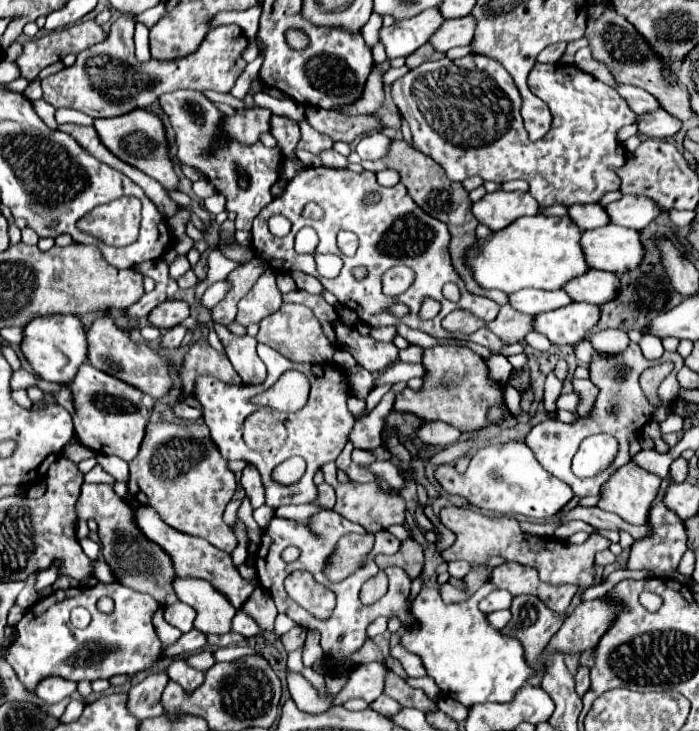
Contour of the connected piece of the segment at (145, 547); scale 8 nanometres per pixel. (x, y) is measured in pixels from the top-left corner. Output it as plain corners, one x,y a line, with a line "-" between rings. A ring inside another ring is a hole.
85,482
79,502
77,502
77,514
79,514
79,518
93,518
99,524
103,558
109,564
109,568
119,584
133,588
137,592
149,594
163,606
177,602
177,596
173,592
173,580
177,574
173,570
171,556
139,530
133,508
129,504
125,504
123,500
117,500
117,496
113,496
113,488
109,484

